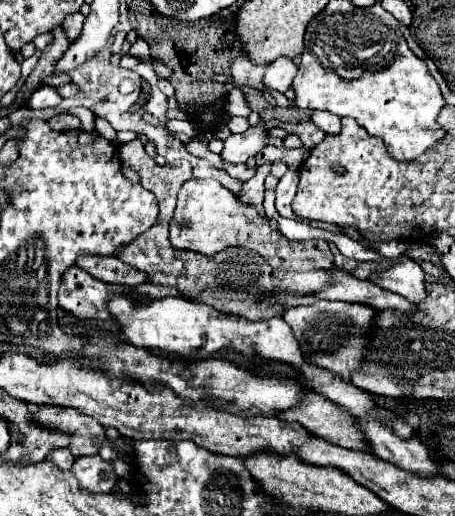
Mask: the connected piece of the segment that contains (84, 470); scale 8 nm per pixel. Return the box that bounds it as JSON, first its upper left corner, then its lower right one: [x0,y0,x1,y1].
[71,455,117,493]

